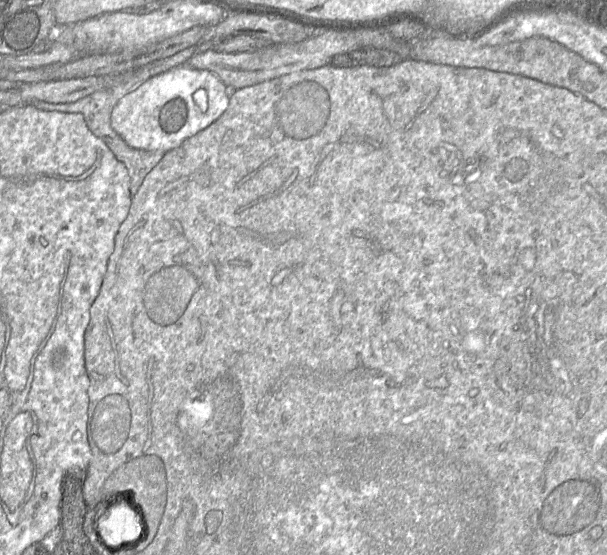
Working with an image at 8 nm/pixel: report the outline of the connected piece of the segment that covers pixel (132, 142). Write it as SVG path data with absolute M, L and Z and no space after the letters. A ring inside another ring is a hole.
M183 64L150 78L122 97L112 110L111 126L132 148L165 153L216 121L227 109L230 95L213 73Z

